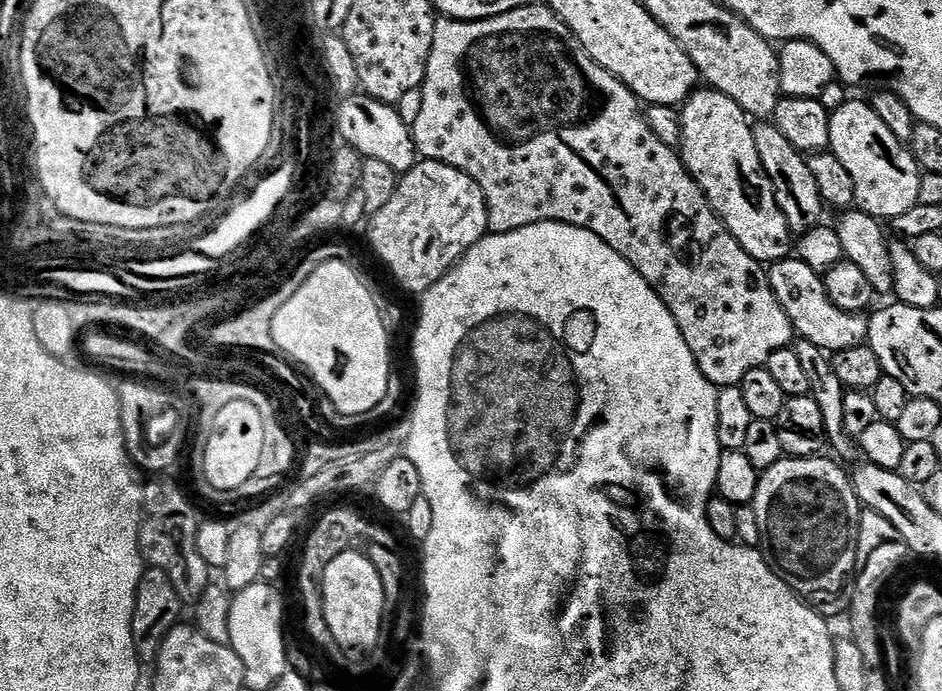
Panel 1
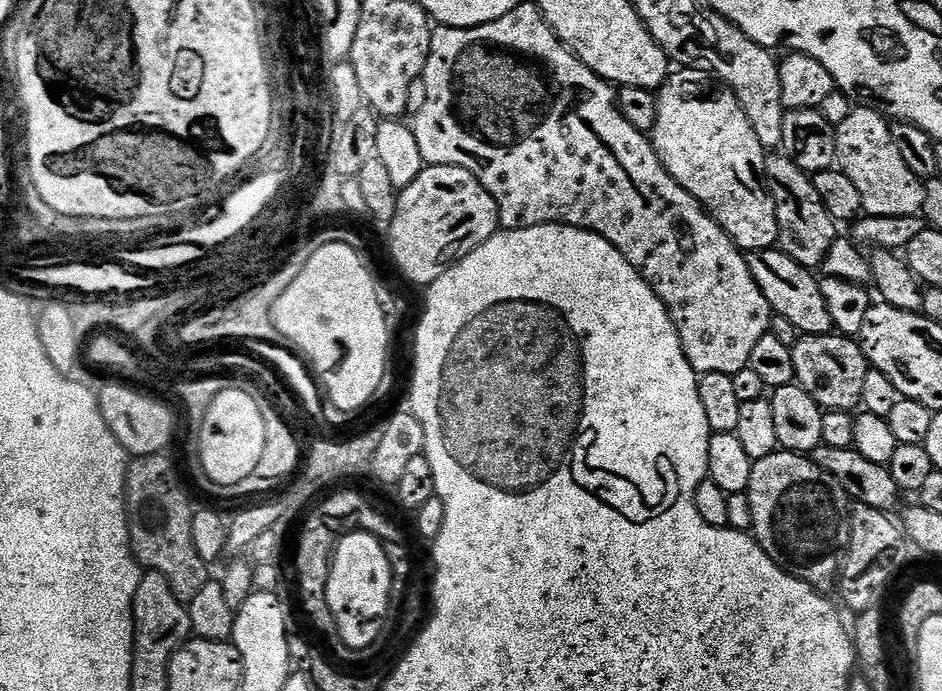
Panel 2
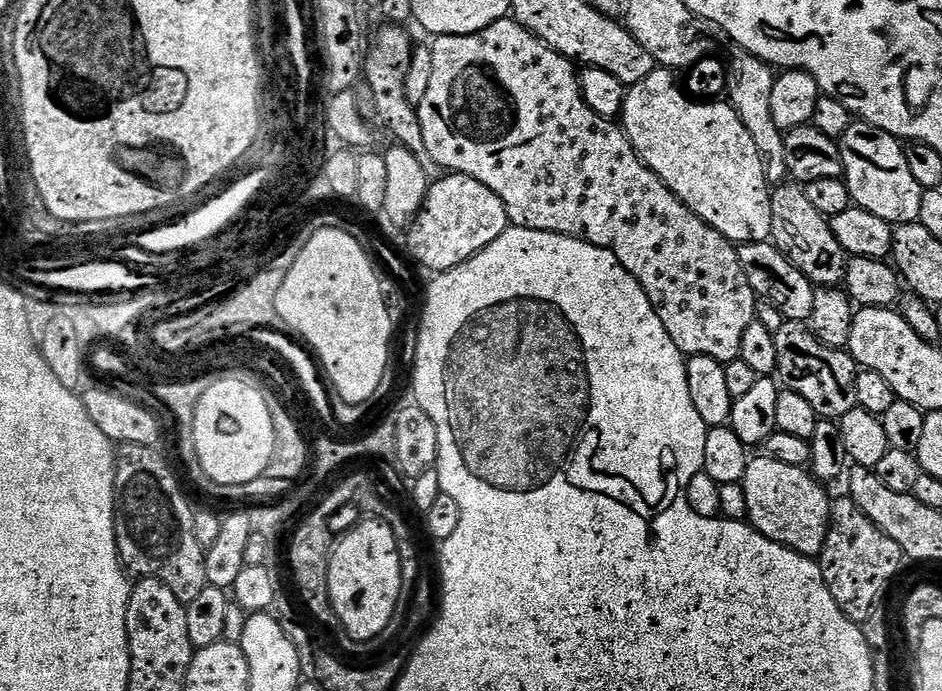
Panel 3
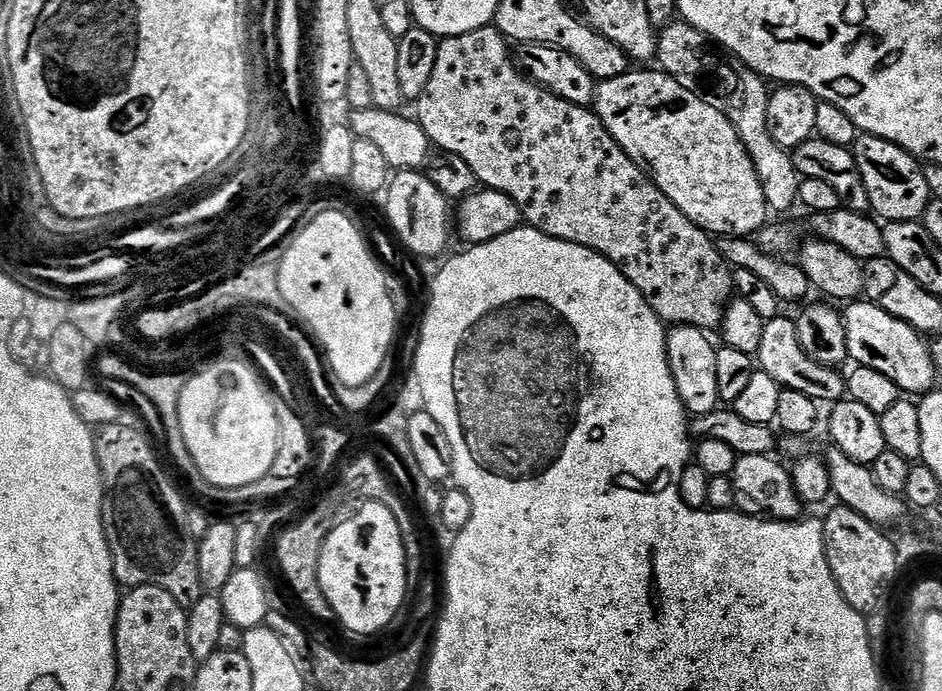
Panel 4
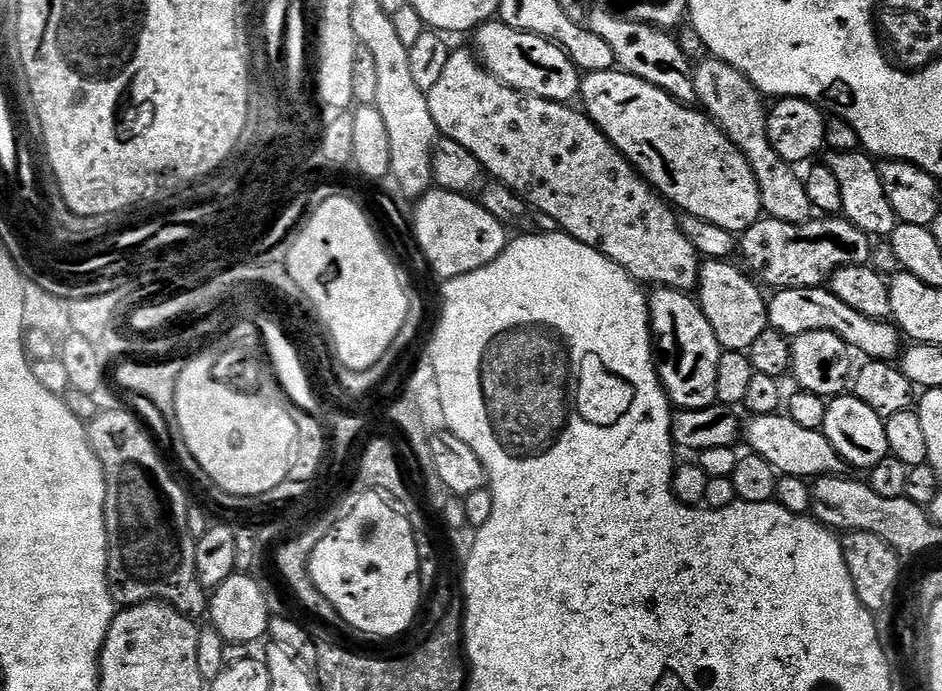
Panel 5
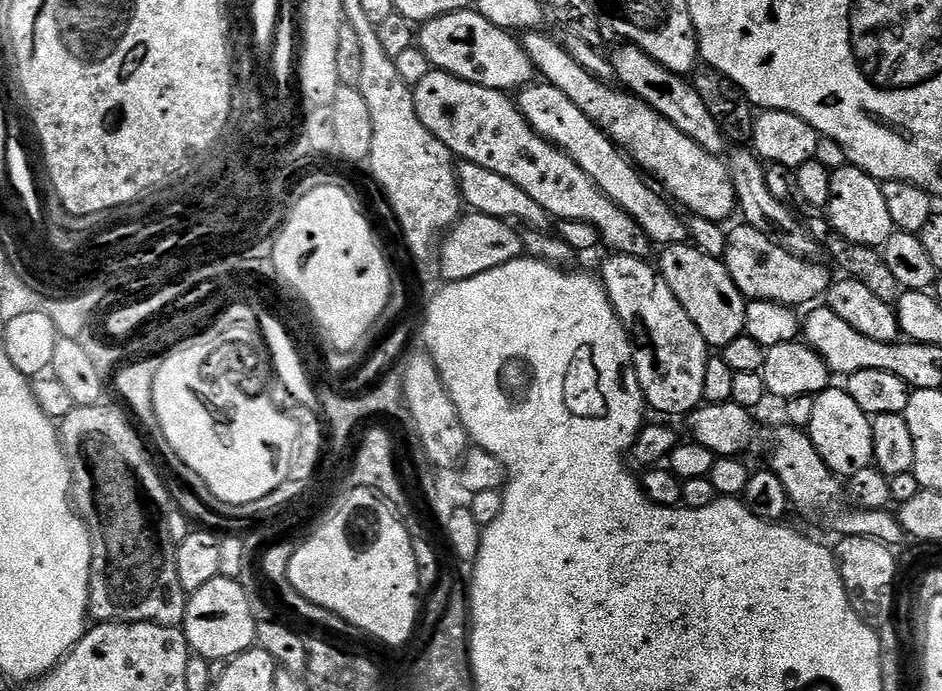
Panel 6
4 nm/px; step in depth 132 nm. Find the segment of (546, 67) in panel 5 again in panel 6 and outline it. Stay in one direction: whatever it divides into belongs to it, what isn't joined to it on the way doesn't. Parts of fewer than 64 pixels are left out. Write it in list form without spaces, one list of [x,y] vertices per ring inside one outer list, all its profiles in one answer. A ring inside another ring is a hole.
[[[471,7],[423,21],[418,28],[419,44],[421,54],[433,64],[433,69],[447,72],[467,84],[512,92],[527,87],[536,76],[534,64],[519,39],[511,31],[492,24]]]

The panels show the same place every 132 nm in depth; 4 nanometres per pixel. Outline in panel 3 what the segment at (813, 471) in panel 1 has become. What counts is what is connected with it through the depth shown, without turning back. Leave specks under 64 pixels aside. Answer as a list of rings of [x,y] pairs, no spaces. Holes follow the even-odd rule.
[[[763,454],[749,459],[742,481],[746,490],[748,520],[766,538],[803,556],[819,557],[824,549],[832,517],[832,500],[823,483],[811,471],[786,466]]]

